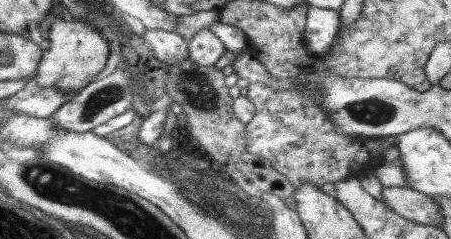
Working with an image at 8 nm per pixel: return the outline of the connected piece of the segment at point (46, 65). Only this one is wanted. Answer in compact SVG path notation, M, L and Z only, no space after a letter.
M56 18L49 32L50 46L43 51L34 80L40 87L57 87L76 95L85 85L97 79L111 53L108 41L88 22L67 22Z

